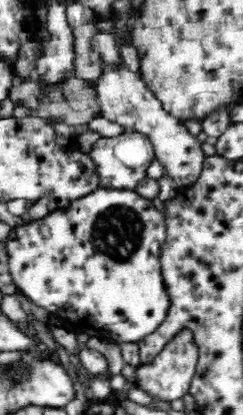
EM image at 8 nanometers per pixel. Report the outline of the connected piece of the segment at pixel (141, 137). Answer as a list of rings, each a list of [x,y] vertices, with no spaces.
[[[129,130],[115,138],[99,138],[89,155],[93,157],[97,165],[97,175],[101,177],[99,186],[106,189],[133,190],[137,181],[145,178],[147,166],[156,159],[153,143],[147,135]]]

